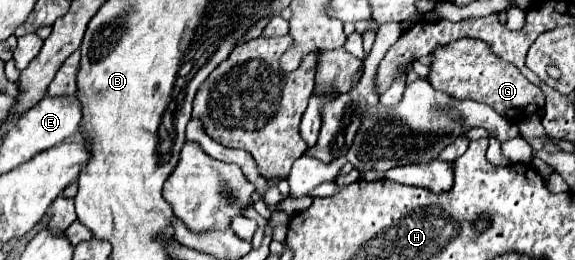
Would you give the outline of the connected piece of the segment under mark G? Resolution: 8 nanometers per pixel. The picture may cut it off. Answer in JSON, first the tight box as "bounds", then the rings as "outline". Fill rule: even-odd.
{"bounds":[428,39,544,123],"outline":[[[458,39],[448,45],[436,47],[430,53],[430,57],[432,57],[432,65],[428,73],[428,83],[434,89],[446,91],[456,99],[478,97],[476,101],[490,105],[496,113],[504,115],[510,123],[514,123],[514,119],[534,115],[544,105],[544,93],[540,91],[540,87],[530,83],[518,71],[518,67],[514,67],[512,63],[504,63],[502,59],[492,55],[484,41]]]}

